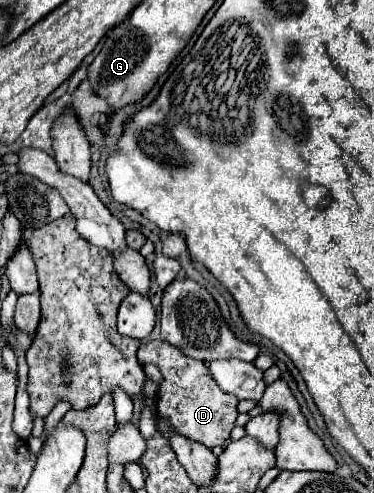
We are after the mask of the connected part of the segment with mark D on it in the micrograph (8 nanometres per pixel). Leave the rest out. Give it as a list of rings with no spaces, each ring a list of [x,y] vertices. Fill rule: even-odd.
[[[161,339],[149,341],[137,349],[137,359],[141,365],[153,363],[163,373],[163,383],[159,385],[159,395],[155,401],[155,407],[159,413],[163,413],[173,429],[189,439],[195,439],[209,449],[215,445],[223,445],[229,439],[229,433],[237,419],[237,399],[233,395],[227,395],[219,389],[215,379],[209,373],[209,367],[203,361],[191,359],[183,355],[175,345],[165,343]]]

